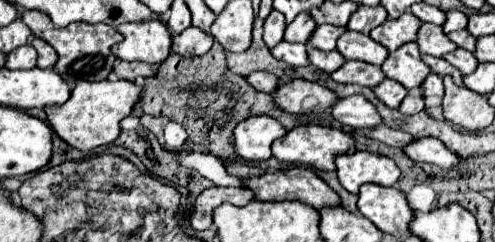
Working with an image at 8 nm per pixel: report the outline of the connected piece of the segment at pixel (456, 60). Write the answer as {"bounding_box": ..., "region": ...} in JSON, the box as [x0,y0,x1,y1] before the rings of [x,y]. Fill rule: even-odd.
{"bounding_box":[443,49,479,75],"region":[[[455,49],[451,53],[445,53],[443,59],[449,61],[453,67],[457,67],[463,75],[473,73],[477,69],[477,65],[479,65],[477,59],[475,59],[475,55],[469,53],[469,51],[465,51],[465,49]]]}

